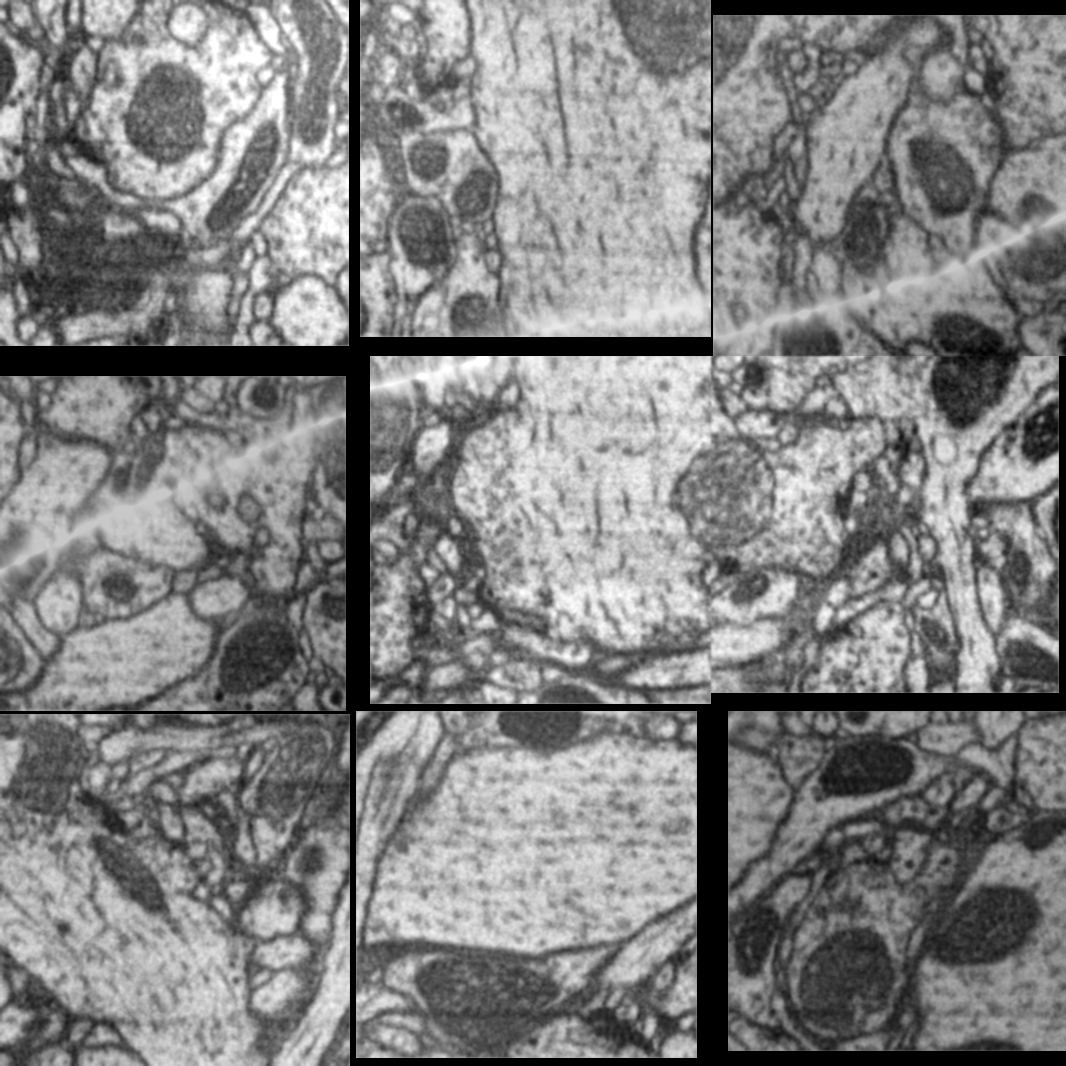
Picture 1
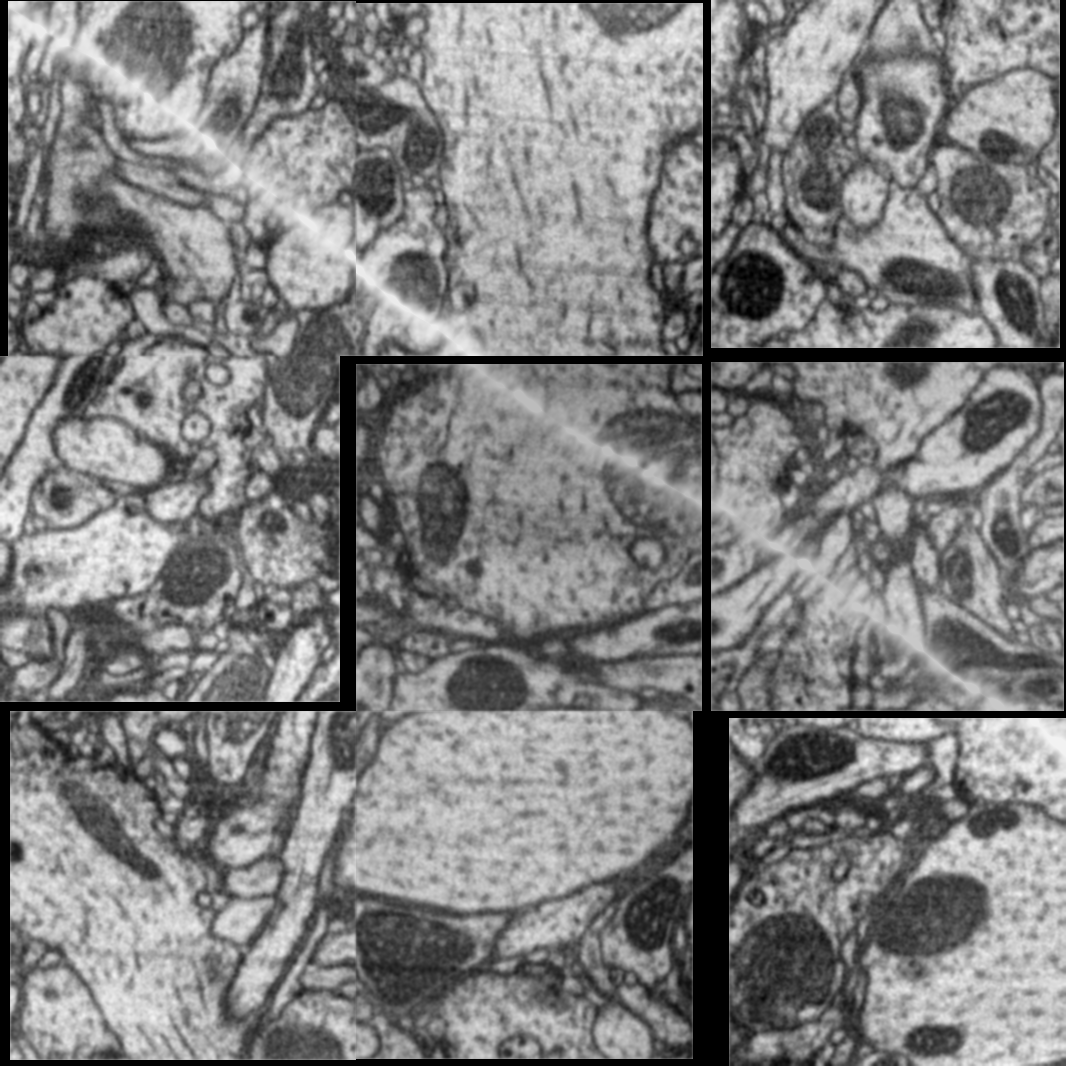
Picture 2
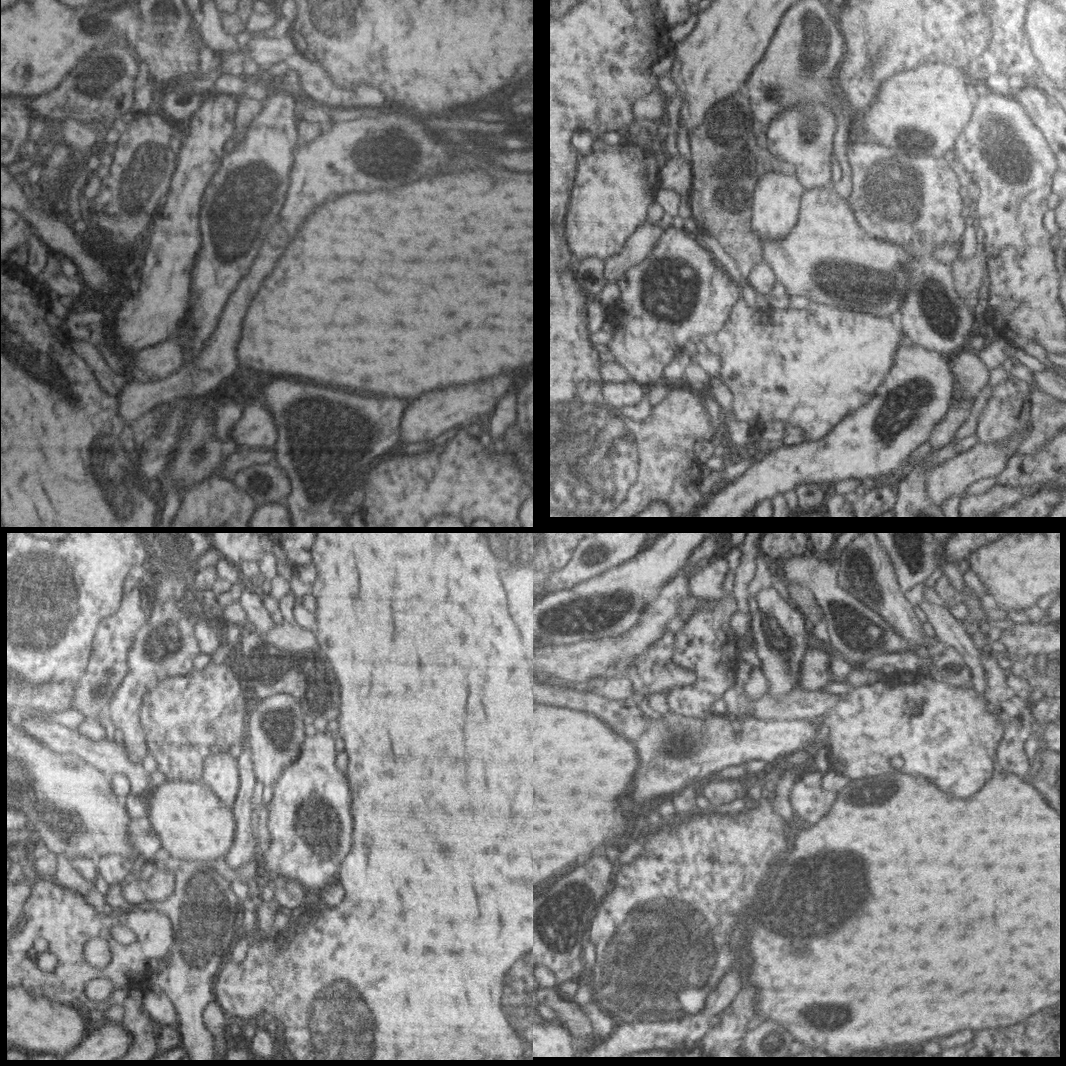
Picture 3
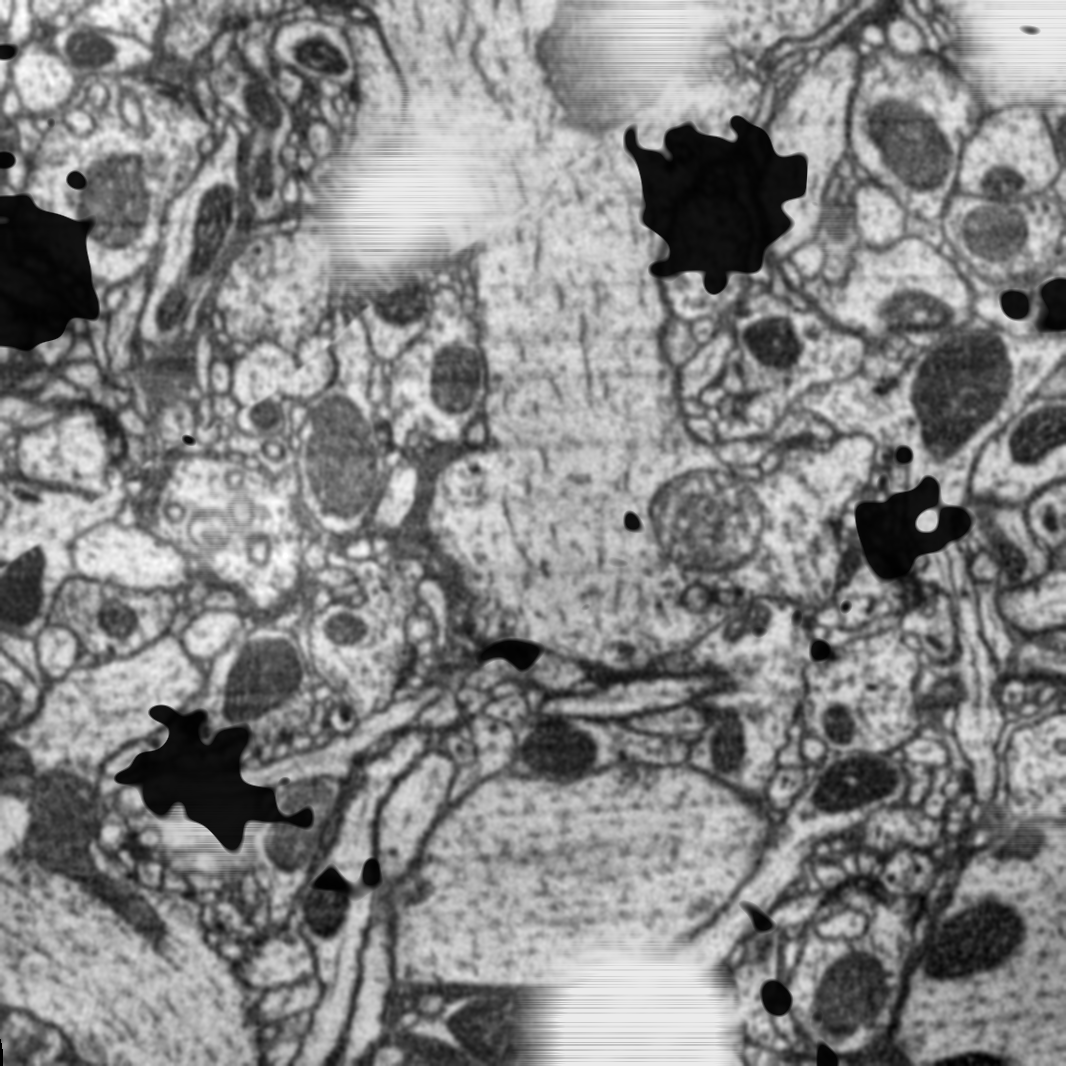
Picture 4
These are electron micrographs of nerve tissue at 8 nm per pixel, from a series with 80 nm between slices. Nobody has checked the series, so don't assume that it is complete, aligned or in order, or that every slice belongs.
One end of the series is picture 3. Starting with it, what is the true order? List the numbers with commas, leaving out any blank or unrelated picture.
3, 2, 1, 4

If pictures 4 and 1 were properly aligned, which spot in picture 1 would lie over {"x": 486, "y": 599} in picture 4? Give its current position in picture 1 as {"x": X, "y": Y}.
{"x": 512, "y": 563}

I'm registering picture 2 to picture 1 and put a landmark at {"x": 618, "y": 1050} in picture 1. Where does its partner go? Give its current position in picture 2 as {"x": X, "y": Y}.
{"x": 546, "y": 1009}

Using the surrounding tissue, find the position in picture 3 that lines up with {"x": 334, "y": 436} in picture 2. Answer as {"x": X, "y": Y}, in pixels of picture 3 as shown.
{"x": 239, "y": 990}

